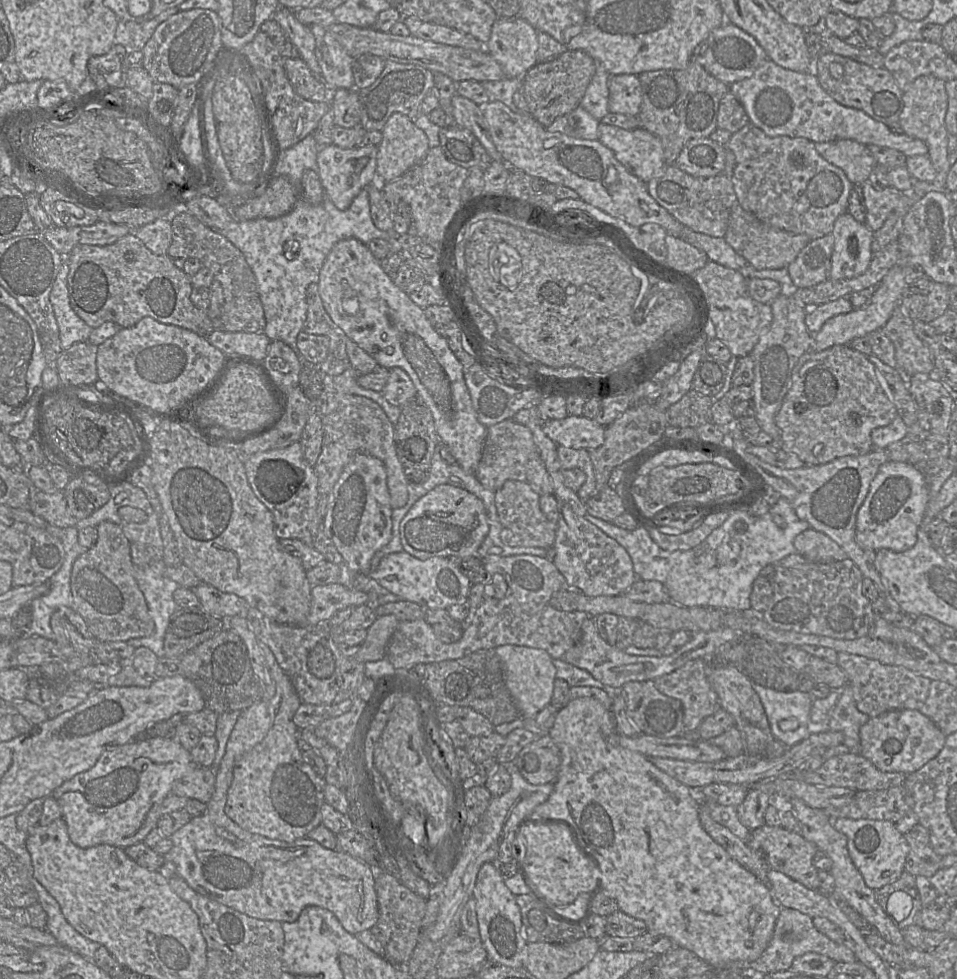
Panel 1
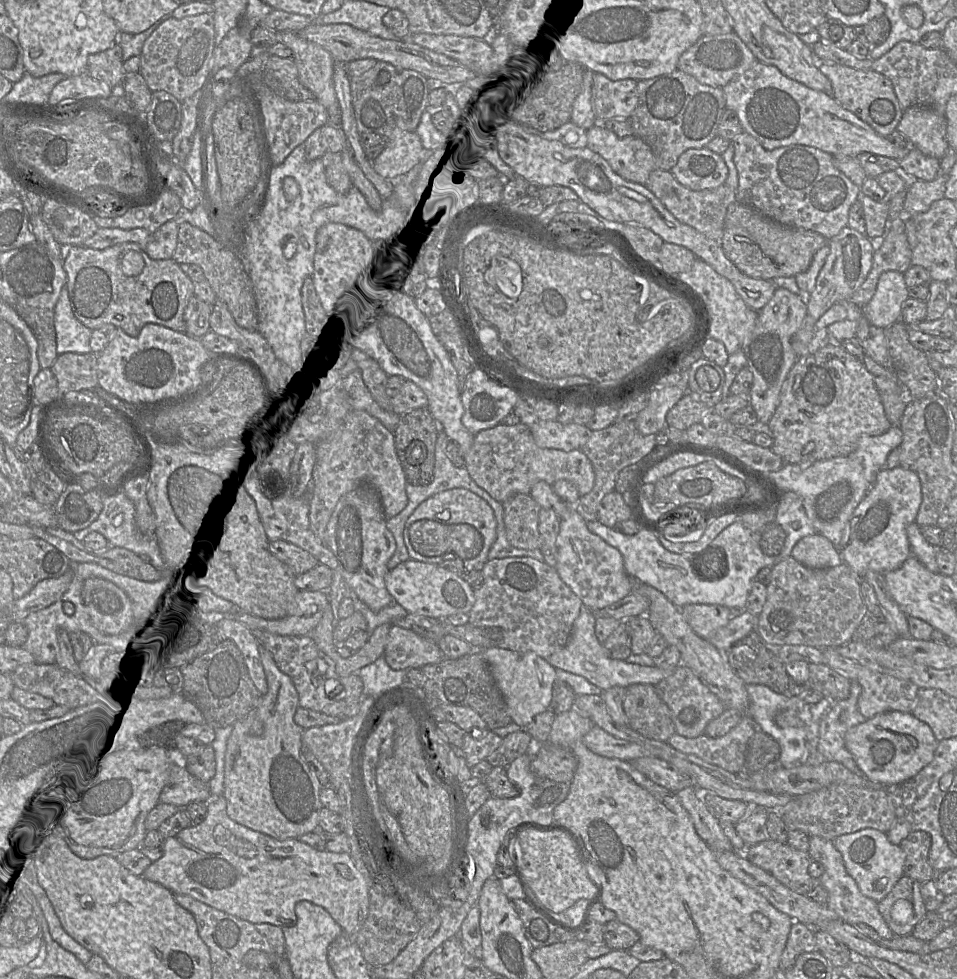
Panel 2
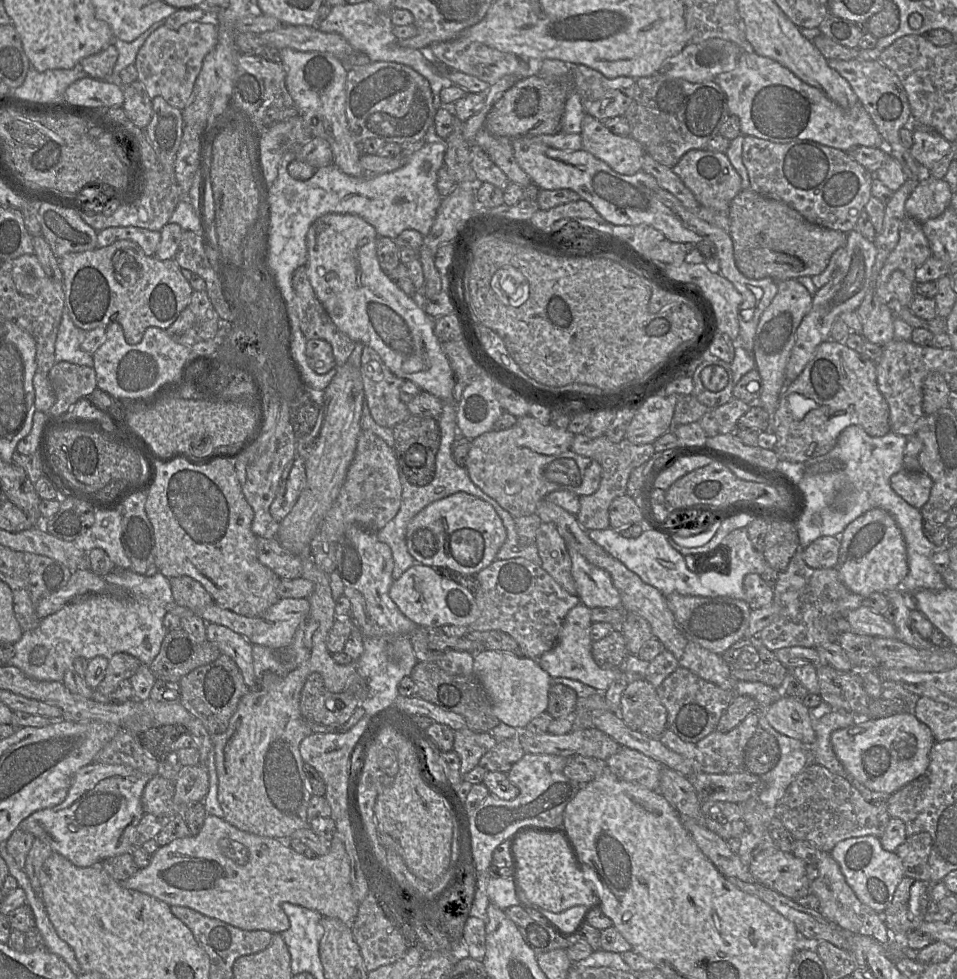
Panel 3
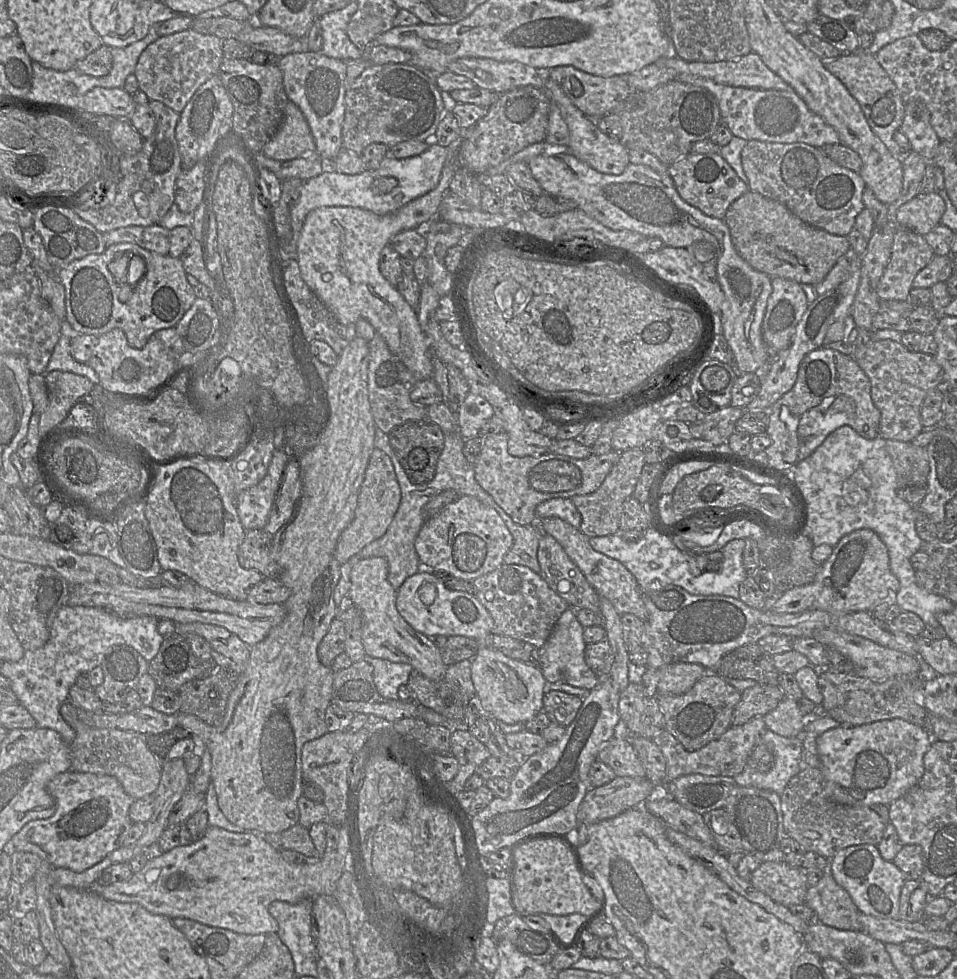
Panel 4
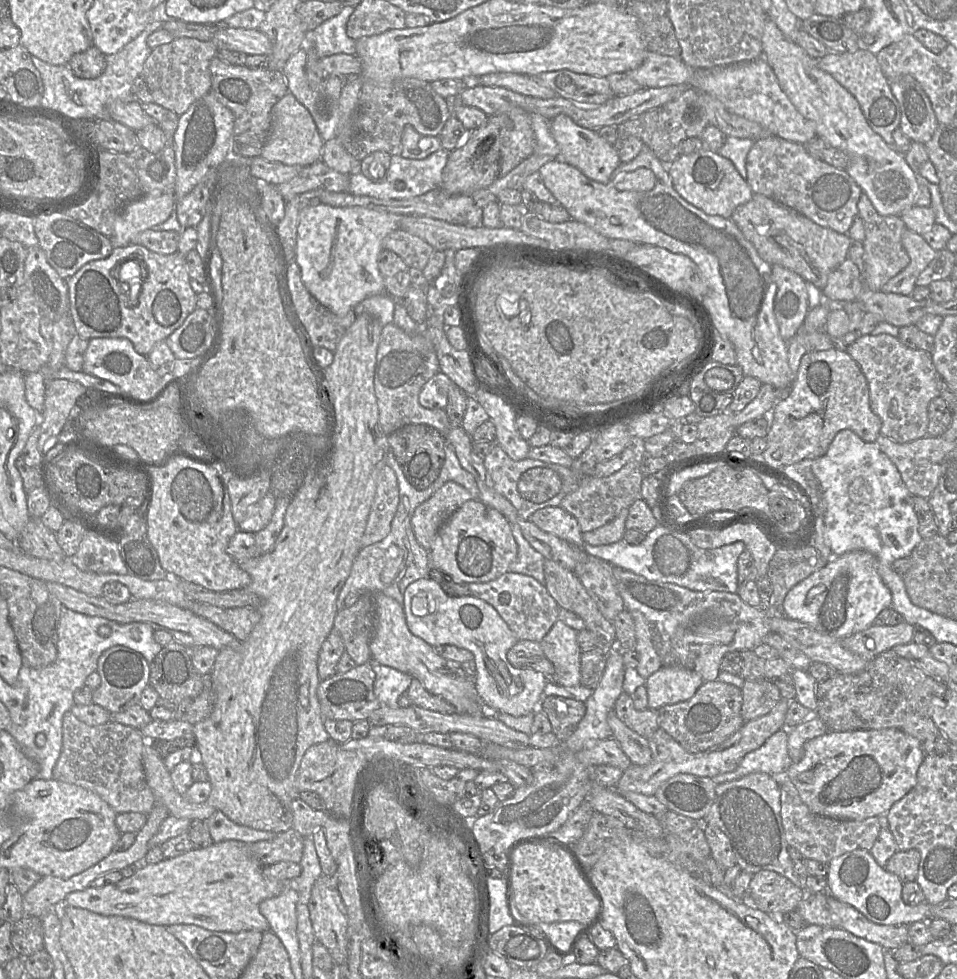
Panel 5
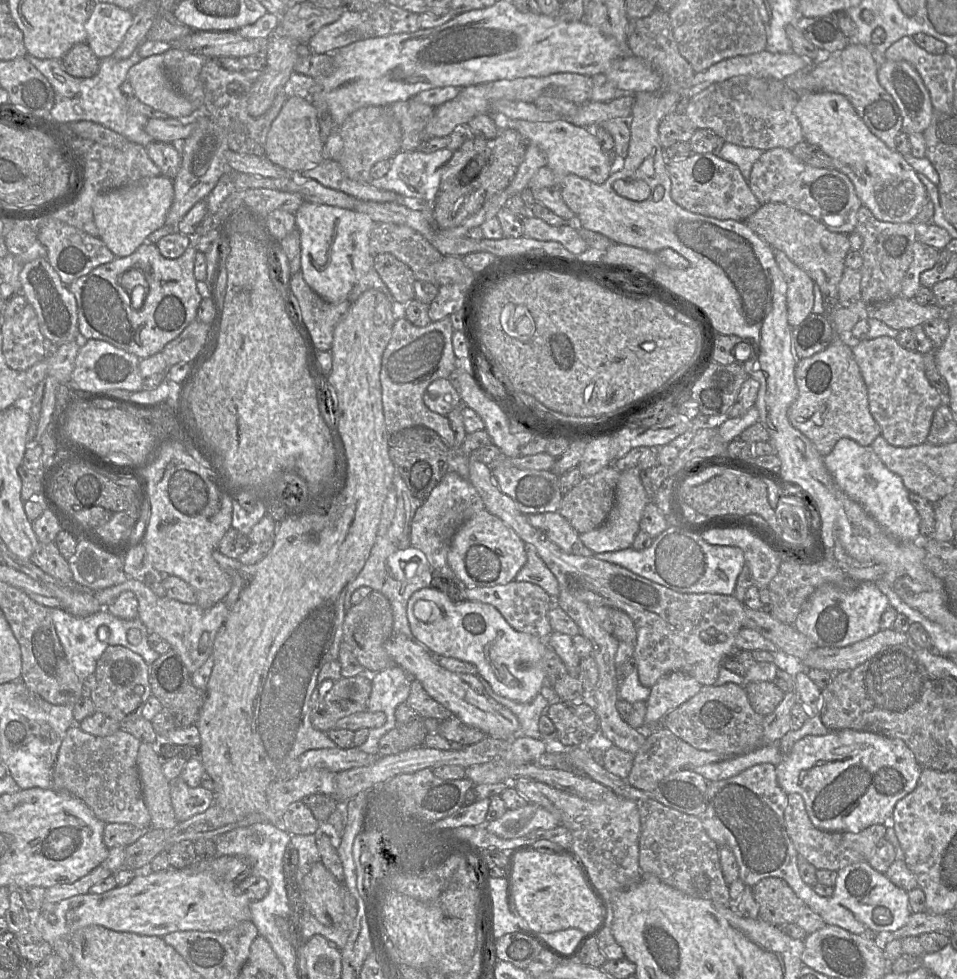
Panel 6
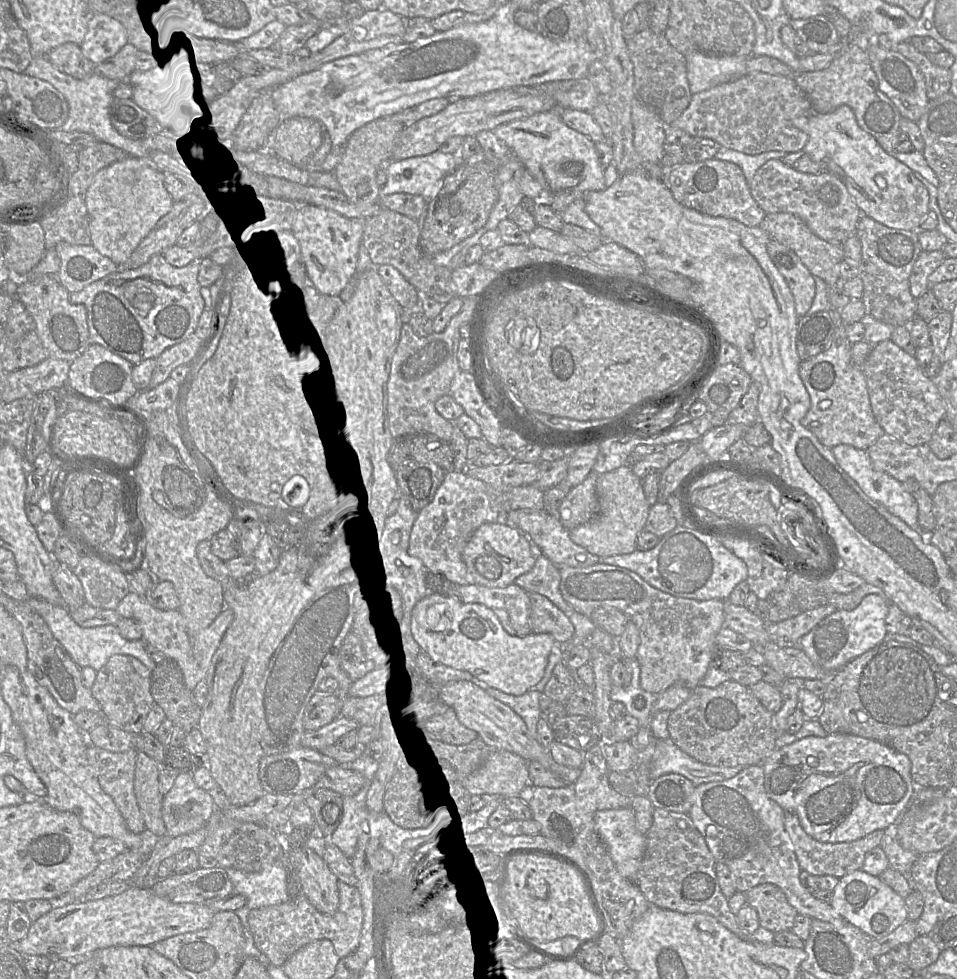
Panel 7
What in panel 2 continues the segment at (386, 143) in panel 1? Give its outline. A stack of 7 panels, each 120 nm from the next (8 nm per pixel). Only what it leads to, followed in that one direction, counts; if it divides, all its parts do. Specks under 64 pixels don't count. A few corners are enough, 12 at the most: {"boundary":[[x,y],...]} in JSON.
{"boundary":[[395,128],[373,161],[394,180],[424,164],[429,153],[416,132]]}

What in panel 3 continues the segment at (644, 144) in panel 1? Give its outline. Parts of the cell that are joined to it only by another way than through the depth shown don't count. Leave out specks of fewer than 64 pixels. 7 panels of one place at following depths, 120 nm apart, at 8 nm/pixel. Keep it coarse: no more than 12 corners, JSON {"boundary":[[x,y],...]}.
{"boundary":[[586,114],[582,149],[615,172],[642,170],[644,147]]}

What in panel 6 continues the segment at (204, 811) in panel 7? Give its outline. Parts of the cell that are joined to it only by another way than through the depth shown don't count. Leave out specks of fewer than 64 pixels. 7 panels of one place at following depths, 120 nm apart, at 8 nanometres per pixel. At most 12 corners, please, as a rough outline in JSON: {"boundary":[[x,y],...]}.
{"boundary":[[180,777],[170,782],[178,823],[214,804],[213,791],[191,788]]}

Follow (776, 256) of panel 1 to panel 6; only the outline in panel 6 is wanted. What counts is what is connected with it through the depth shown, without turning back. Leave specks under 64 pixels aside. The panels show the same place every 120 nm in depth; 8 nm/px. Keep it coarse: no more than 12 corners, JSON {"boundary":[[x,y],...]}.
{"boundary":[[784,203],[745,220],[818,284],[824,313],[840,307],[838,284],[851,250]]}

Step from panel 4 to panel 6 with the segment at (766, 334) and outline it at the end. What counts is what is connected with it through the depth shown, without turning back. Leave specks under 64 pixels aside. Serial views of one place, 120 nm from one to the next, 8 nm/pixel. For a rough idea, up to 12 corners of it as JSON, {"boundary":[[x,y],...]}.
{"boundary":[[774,251],[787,282],[787,321],[793,328],[812,312],[813,279]]}

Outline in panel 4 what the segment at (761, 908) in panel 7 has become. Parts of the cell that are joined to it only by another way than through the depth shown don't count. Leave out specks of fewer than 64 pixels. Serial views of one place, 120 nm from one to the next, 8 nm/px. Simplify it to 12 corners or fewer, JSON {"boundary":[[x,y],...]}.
{"boundary":[[764,862],[752,886],[786,907],[803,904],[807,872]]}

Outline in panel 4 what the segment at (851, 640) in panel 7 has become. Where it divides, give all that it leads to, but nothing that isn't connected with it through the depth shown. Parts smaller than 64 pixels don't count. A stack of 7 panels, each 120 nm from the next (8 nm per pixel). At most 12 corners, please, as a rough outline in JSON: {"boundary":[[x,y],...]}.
{"boundary":[[871,529],[843,536],[774,613],[868,611],[900,588]]}

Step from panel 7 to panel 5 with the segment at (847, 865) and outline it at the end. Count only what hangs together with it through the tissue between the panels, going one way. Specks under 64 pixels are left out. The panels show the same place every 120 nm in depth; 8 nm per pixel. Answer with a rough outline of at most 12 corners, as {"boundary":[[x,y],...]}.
{"boundary":[[790,780],[779,783],[786,841],[806,859],[829,863],[871,850],[878,817],[815,814]]}

